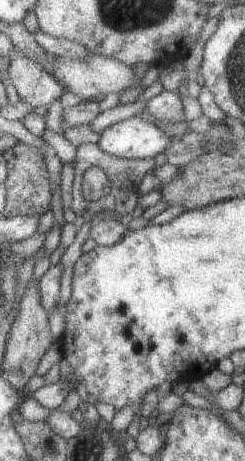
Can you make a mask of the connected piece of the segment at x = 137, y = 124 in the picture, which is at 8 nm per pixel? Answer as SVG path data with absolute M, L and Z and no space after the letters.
M129 117L119 121L102 132L102 138L99 142L100 148L108 154L125 159L154 159L161 152L166 153L172 143L171 136L166 134L162 128L158 128L148 119L144 120L137 117Z

